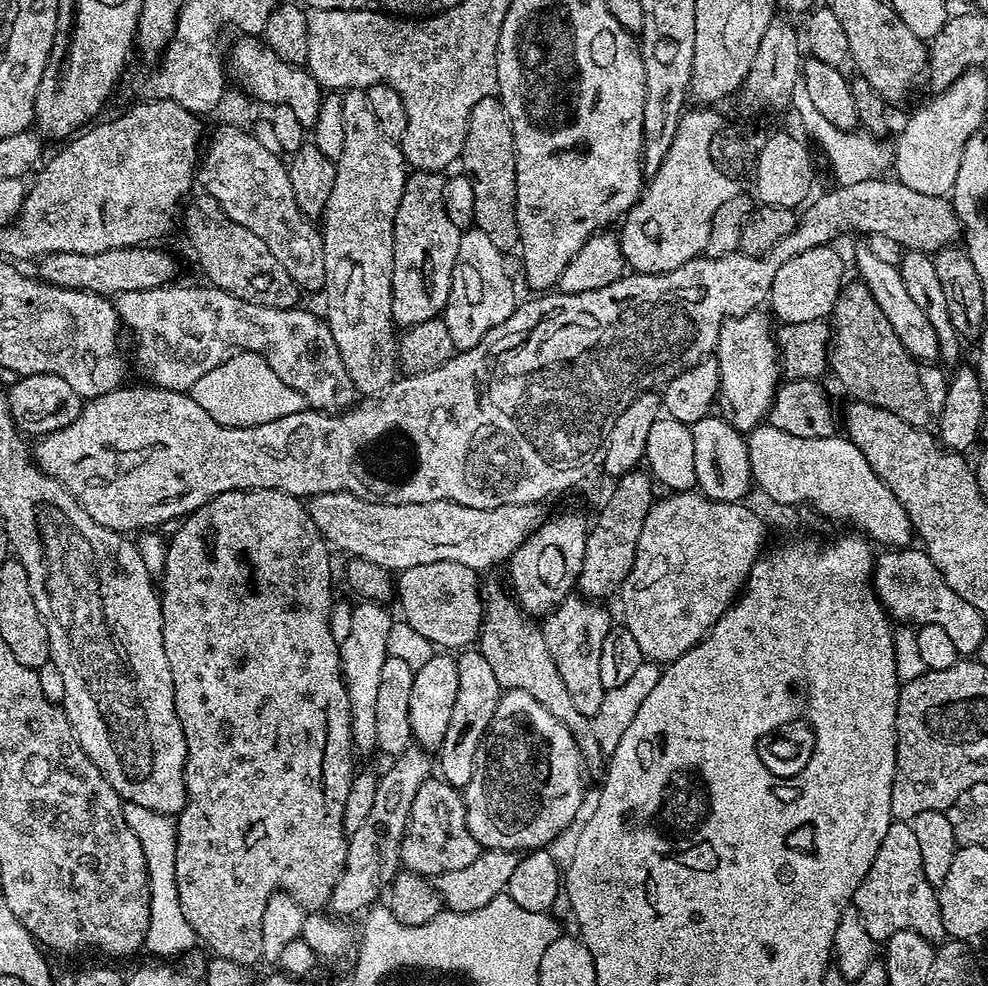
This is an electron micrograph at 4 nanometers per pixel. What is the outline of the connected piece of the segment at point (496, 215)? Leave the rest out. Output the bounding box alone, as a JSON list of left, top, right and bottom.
[460,96,520,250]

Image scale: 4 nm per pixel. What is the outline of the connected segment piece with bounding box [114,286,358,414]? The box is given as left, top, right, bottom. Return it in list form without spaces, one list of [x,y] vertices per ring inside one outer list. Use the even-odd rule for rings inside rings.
[[[211,286],[176,287],[122,292],[114,300],[121,325],[132,331],[136,343],[136,368],[149,385],[188,392],[198,378],[210,374],[233,350],[239,350],[257,352],[286,386],[298,390],[309,409],[340,414],[353,407],[358,396],[356,387],[346,374],[346,366],[342,366],[334,334],[319,315],[307,312],[304,306],[254,306]]]

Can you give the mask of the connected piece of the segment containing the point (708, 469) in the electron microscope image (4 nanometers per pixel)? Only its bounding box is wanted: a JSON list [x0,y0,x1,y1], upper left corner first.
[690,414,753,500]

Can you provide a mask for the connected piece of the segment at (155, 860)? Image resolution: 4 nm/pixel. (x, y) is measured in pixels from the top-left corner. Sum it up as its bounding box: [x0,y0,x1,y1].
[124,803,197,958]

